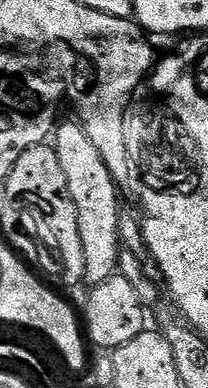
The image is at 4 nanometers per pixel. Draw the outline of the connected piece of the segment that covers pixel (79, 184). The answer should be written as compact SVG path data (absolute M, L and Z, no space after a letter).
M60 121L53 134L53 145L57 152L57 161L65 171L65 180L69 180L69 196L73 196L73 204L77 204L77 229L81 231L81 249L85 251L86 281L98 284L114 278L119 268L121 253L120 187L109 172L109 168L105 168L101 152L97 152L93 140L89 140L89 136L78 121Z

